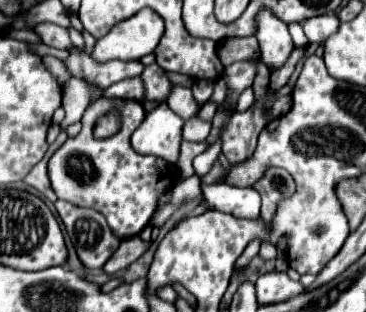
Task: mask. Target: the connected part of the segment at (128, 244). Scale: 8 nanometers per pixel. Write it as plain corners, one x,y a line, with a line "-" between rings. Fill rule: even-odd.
136,235
136,237
132,237
132,239
124,239
122,243
120,243
120,247
116,249
116,253
106,261
106,265
104,265
104,271
108,273
108,275
118,275
118,273
122,273
130,263
134,263
144,251
148,249
148,245

